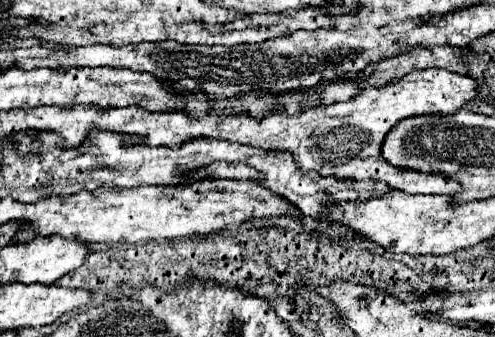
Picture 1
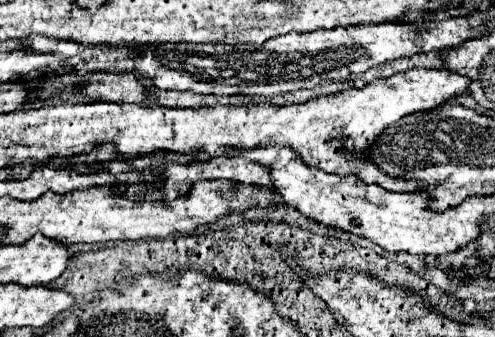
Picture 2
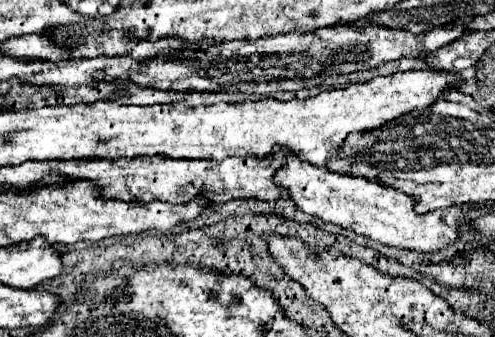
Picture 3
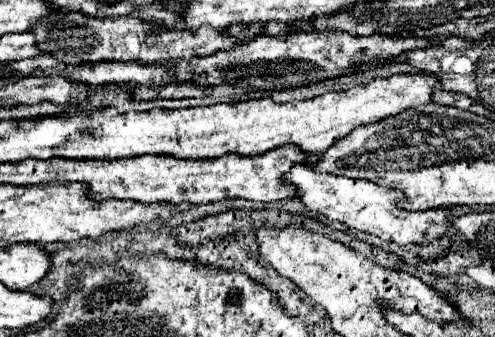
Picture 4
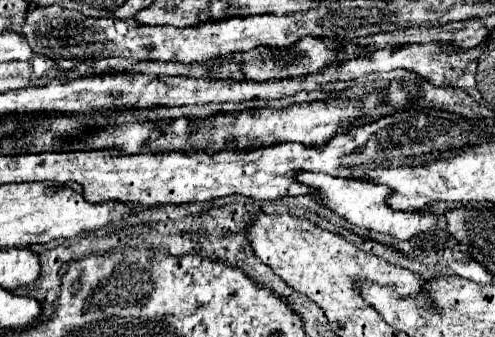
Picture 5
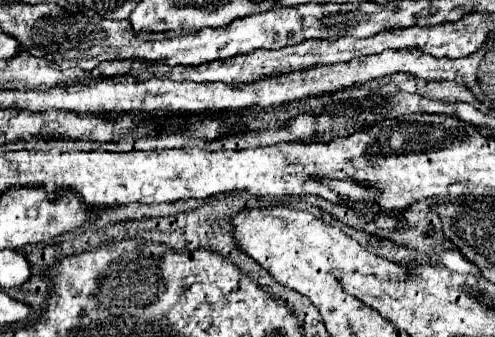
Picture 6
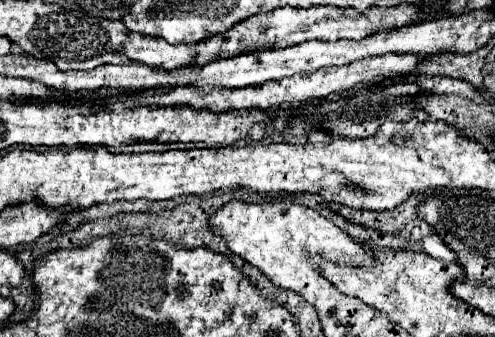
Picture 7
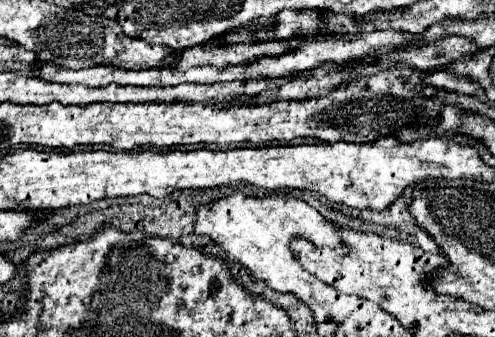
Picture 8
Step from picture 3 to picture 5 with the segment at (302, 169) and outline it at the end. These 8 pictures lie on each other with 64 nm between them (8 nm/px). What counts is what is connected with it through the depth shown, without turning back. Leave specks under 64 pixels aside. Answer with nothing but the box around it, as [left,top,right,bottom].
[296,172,438,240]

